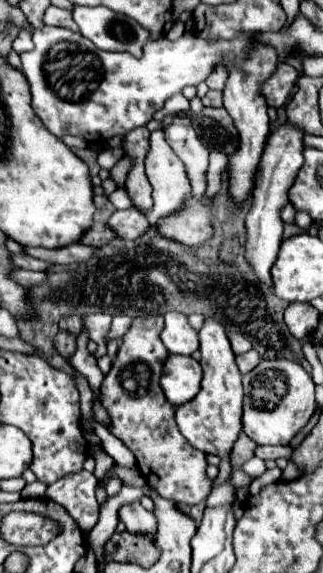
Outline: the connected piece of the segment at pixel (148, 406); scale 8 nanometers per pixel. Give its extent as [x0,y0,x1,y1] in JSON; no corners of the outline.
[101,317,211,505]

